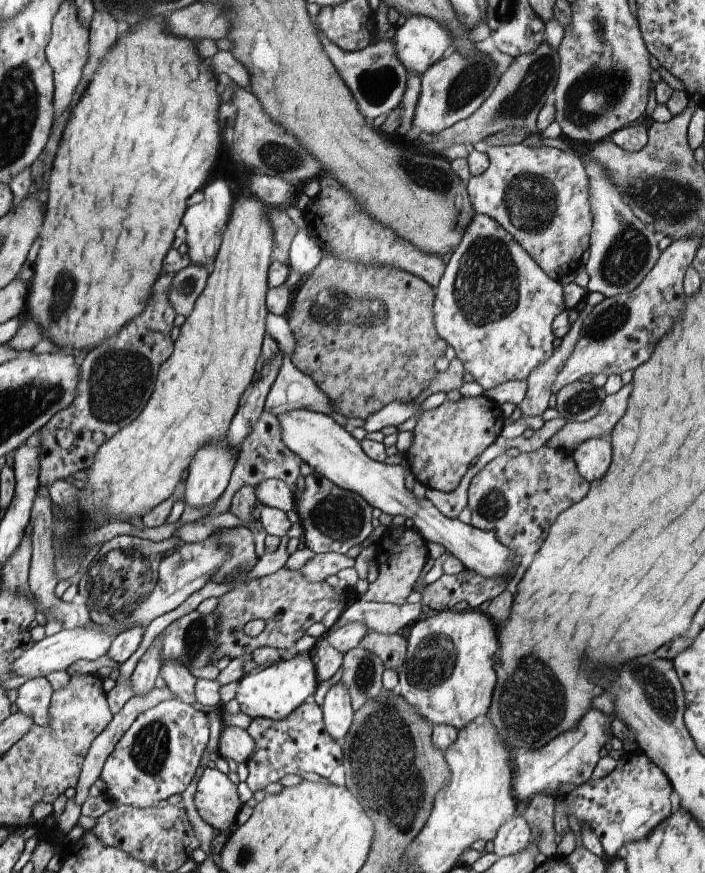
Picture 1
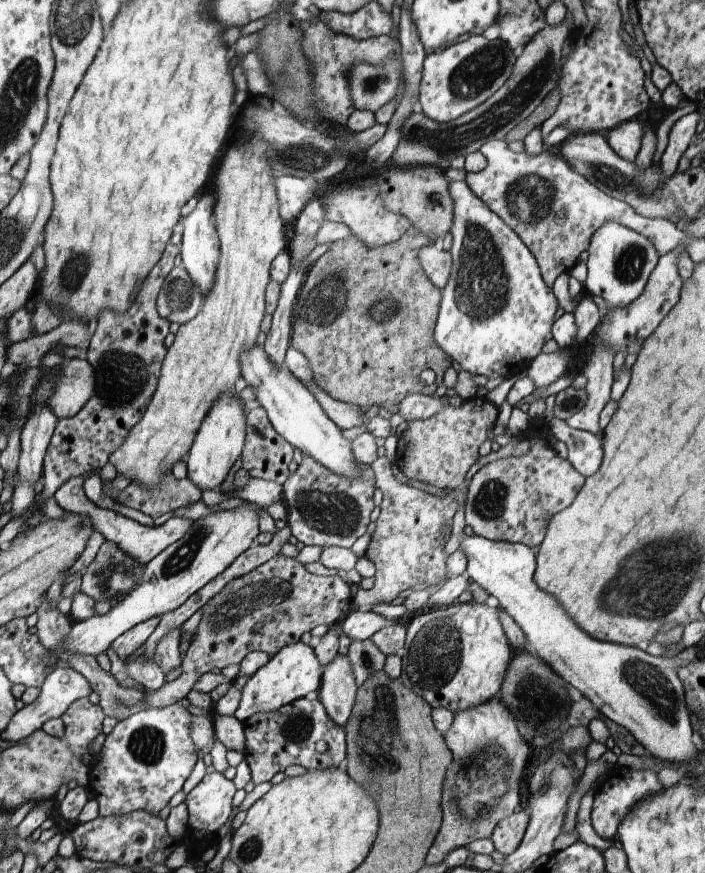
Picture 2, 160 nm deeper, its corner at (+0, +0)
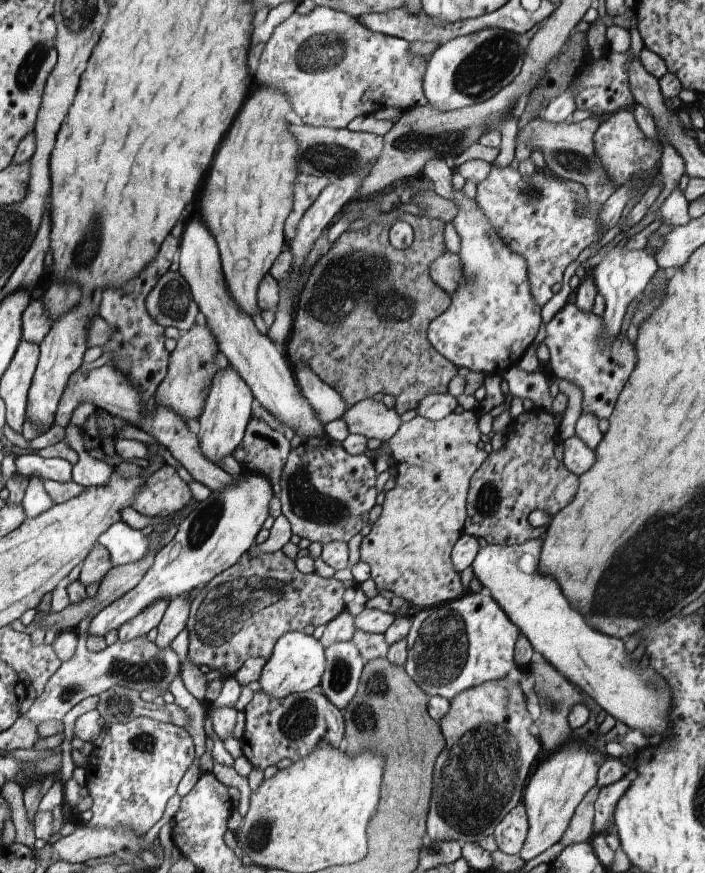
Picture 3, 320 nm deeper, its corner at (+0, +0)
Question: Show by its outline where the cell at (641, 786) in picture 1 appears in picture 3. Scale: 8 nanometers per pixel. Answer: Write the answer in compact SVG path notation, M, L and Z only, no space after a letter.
M631 776L602 787L595 802L595 817L593 820L595 833L606 832L609 824L613 824L613 816L620 797L631 783Z

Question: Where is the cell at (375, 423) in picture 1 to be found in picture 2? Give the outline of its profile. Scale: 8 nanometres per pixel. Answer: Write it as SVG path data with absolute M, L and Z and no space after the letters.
M412 393L400 403L399 414L406 421L429 419L438 414L447 404L448 399L446 396L439 397L435 394Z

